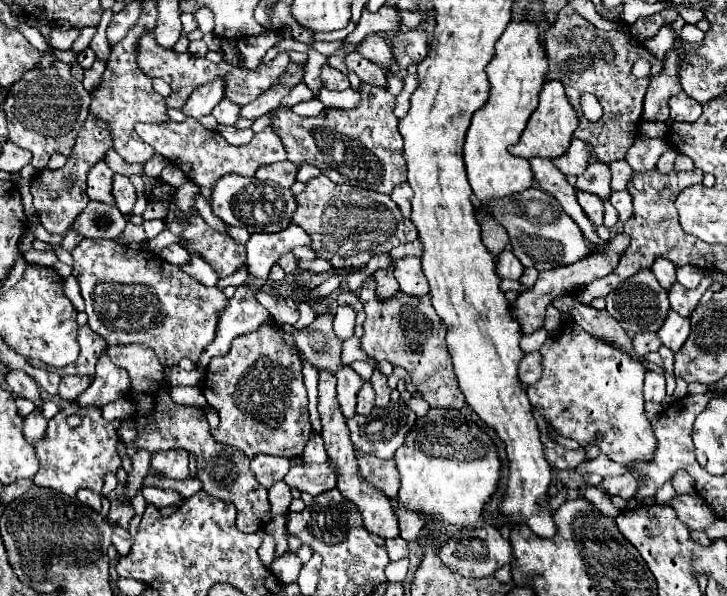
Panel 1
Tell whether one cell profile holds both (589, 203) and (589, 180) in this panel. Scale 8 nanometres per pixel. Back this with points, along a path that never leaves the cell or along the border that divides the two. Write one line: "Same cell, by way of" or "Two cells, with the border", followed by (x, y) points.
Two cells, with the border (576, 189), (584, 190), (588, 193), (595, 193), (596, 197), (601, 197), (602, 201), (604, 201)

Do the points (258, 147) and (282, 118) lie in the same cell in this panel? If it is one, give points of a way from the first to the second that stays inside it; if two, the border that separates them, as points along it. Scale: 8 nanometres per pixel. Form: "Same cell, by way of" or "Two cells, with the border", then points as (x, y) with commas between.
Two cells, with the border (271, 125), (271, 128), (275, 130), (275, 134), (277, 134), (277, 136), (281, 139), (281, 142), (283, 143), (286, 152), (286, 161)

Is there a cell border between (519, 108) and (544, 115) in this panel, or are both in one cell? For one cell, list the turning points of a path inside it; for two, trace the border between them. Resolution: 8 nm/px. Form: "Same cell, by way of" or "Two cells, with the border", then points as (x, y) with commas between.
Two cells, with the border (530, 161), (526, 158), (513, 156), (508, 149), (513, 144), (519, 142), (531, 114), (537, 109), (544, 81)

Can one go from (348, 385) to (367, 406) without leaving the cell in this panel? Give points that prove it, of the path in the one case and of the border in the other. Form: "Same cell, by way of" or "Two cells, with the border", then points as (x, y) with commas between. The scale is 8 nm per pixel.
Two cells, with the border (356, 413), (357, 394), (359, 388), (361, 388), (364, 381)

